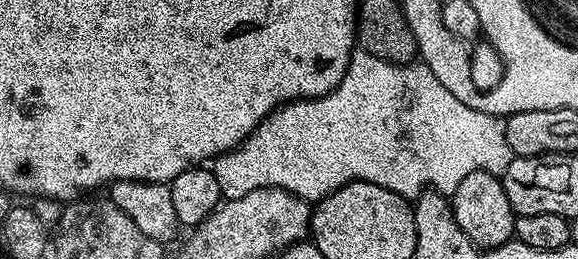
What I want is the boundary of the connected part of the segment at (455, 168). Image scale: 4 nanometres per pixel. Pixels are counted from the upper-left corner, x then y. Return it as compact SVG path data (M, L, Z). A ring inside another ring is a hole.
M356 51L350 56L350 62L344 71L344 79L340 79L340 83L334 90L324 94L323 97L307 97L275 109L243 139L237 149L231 149L229 153L222 153L214 158L212 172L216 175L216 183L220 183L223 198L227 201L240 199L244 195L248 195L248 191L253 189L283 189L289 193L294 193L307 203L317 203L332 191L336 191L353 181L376 183L376 187L384 187L401 197L417 199L427 190L443 195L454 193L456 187L460 187L460 182L467 175L472 175L472 171L488 171L500 175L508 167L511 156L505 120L491 113L476 111L472 107L468 107L468 103L460 103L460 99L456 99L456 95L452 95L452 91L448 91L448 87L444 87L444 83L440 83L440 79L436 79L436 75L432 75L432 71L425 63L393 65L371 53Z

